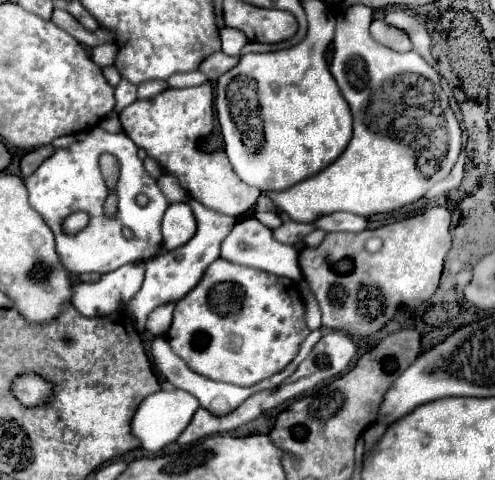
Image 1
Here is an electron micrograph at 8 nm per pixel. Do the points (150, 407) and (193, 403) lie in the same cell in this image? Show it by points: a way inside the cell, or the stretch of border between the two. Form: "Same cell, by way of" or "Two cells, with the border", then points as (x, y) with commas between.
Same cell, by way of (171, 414)

